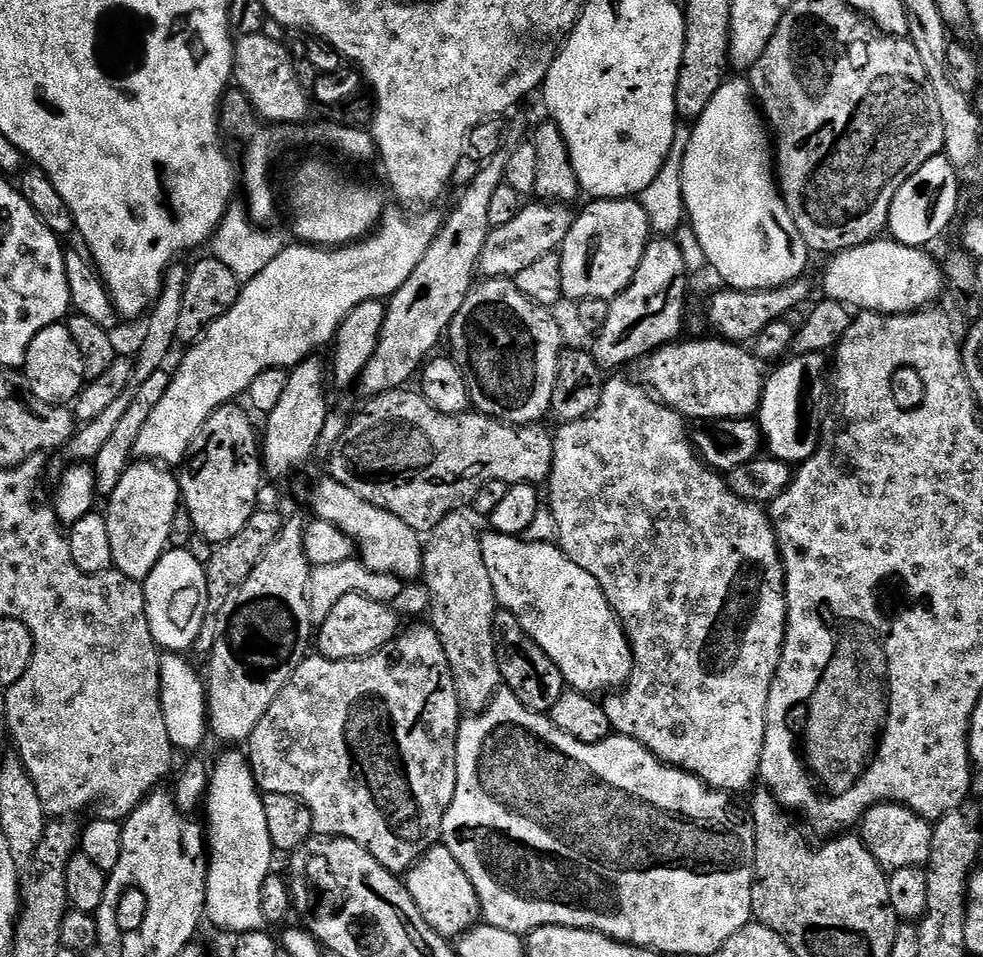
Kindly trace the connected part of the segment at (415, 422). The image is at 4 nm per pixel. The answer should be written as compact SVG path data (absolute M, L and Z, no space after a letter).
M408 391L383 392L367 401L368 409L357 420L353 419L349 423L340 441L330 450L330 476L342 486L354 490L358 498L394 514L394 518L402 518L402 522L406 522L406 526L415 532L431 533L452 512L467 509L476 497L477 490L492 480L509 486L540 486L552 473L553 433L547 432L544 426L503 424L501 420L491 420L489 416L482 416L475 410L447 416L434 410L434 406L430 406L430 402L426 402L419 391Z

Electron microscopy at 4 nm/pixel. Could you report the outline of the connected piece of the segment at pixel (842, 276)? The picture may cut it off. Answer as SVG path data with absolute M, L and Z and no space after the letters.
M877 238L871 240L868 244L862 246L854 246L853 248L846 248L842 252L837 252L831 257L832 260L824 268L824 293L823 295L830 300L836 300L839 304L847 304L849 309L863 310L865 312L877 312L883 316L901 316L907 312L919 312L929 306L937 303L936 299L941 295L942 297L946 292L946 285L944 283L944 269L932 256L927 256L927 251L924 248L911 248L905 244L899 244L898 241L891 238Z

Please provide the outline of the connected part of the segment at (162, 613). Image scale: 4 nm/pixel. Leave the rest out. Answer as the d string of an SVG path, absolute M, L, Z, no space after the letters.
M169 547L154 566L154 570L150 570L148 577L142 581L146 618L150 622L150 634L156 639L157 645L169 653L187 653L187 648L199 638L200 631L204 628L204 615L207 614L208 607L210 607L204 570L205 565L200 564L198 558L194 558L194 554L188 548Z

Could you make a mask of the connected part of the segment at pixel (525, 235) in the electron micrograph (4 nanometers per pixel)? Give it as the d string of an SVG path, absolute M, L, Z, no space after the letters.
M551 202L525 203L520 209L518 218L506 222L506 226L498 226L489 231L486 246L482 246L480 255L481 277L489 280L503 280L514 278L531 266L537 258L557 251L564 243L566 234L570 234L574 219L573 209L567 204L553 204Z

